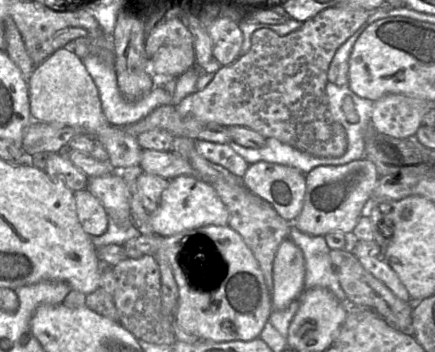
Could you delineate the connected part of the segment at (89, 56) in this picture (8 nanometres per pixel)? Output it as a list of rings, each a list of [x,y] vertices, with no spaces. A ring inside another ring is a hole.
[[[102,33],[101,36],[76,38],[64,47],[75,53],[86,67],[87,72],[97,87],[103,114],[112,126],[122,128],[141,120],[161,105],[172,104],[172,96],[177,79],[174,77],[158,77],[158,84],[136,101],[127,101],[123,97],[117,85],[112,39],[110,39],[109,35]]]

